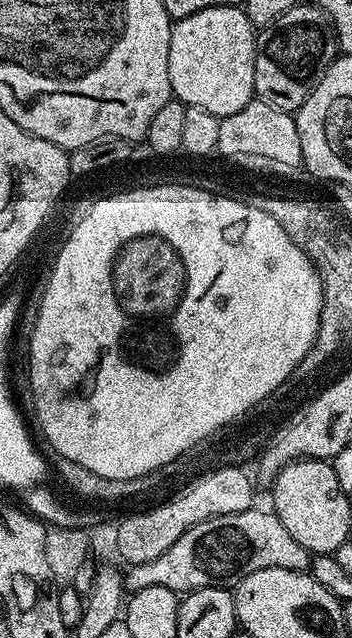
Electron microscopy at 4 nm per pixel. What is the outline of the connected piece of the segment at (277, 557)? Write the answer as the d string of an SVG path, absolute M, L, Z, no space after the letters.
M251 508L244 512L232 512L228 516L216 516L188 528L168 552L156 556L156 560L146 560L144 564L130 566L125 571L125 589L133 592L144 588L168 588L175 592L189 592L200 588L223 588L237 587L244 580L244 576L252 576L252 572L264 568L288 568L289 570L309 571L312 561L310 551L299 544L293 536L288 533L288 528L280 524L280 520L269 509L258 510Z

